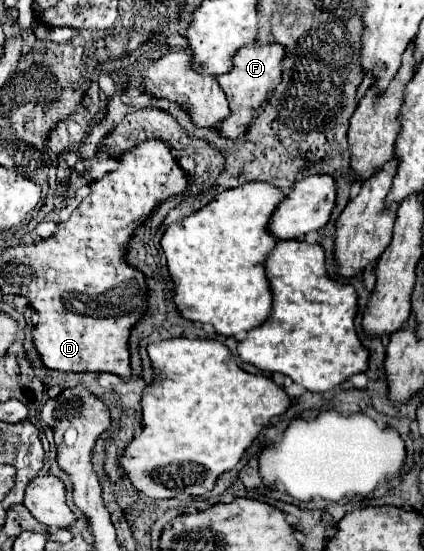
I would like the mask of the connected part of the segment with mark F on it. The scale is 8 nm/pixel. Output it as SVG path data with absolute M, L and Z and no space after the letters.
M281 45L243 47L243 49L239 49L239 53L235 53L235 69L231 69L231 73L223 73L223 75L215 77L219 81L219 87L227 95L229 109L231 109L229 117L223 119L217 127L217 133L221 137L237 139L245 133L243 127L247 127L251 123L253 113L267 101L267 97L271 95L271 89L275 89L275 85L281 79L281 59L283 59Z

